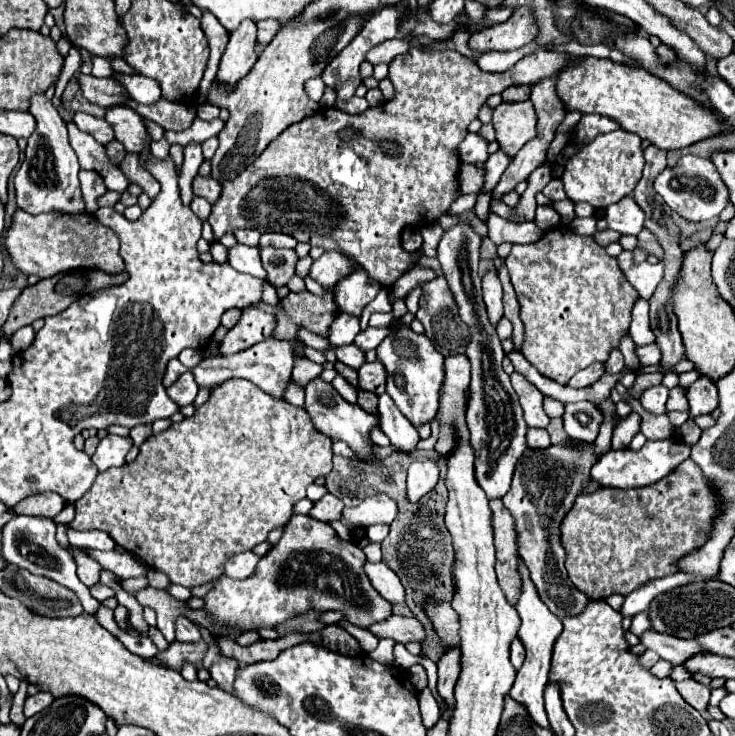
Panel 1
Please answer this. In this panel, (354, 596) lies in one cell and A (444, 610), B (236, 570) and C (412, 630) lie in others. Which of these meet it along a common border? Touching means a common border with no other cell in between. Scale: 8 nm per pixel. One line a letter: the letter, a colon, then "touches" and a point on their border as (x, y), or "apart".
A: apart
B: touches (245, 577)
C: touches (378, 620)

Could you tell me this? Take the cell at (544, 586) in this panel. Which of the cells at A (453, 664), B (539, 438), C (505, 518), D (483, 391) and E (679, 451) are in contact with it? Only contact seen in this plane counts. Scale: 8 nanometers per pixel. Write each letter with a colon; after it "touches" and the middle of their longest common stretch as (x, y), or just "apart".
A: apart
B: touches (539, 448)
C: touches (515, 527)
D: touches (513, 473)
E: touches (592, 466)

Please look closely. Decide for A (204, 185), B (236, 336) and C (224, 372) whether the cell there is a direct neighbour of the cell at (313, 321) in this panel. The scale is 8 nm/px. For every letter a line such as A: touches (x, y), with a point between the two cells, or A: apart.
A: apart
B: touches (268, 313)
C: touches (283, 339)

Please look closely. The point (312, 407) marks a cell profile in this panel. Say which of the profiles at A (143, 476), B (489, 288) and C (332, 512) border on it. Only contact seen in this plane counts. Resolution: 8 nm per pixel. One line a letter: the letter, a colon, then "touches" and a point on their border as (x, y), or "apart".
A: touches (316, 427)
B: apart
C: apart

